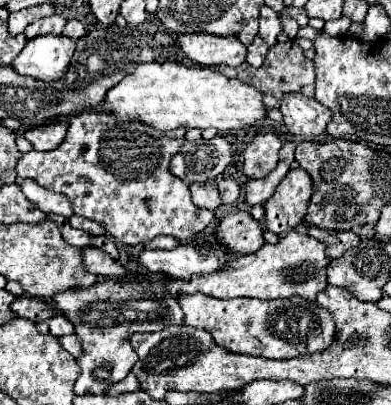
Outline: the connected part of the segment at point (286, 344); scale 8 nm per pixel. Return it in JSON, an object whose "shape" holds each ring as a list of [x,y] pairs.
{"shape":[[[179,295],[179,305],[185,313],[185,325],[205,329],[213,335],[215,343],[225,347],[231,353],[255,355],[265,359],[293,359],[301,355],[311,355],[327,349],[335,341],[335,321],[331,313],[317,305],[317,301],[307,301],[303,297],[291,299],[275,299],[275,301],[261,301],[261,299],[215,299],[209,295]]]}

